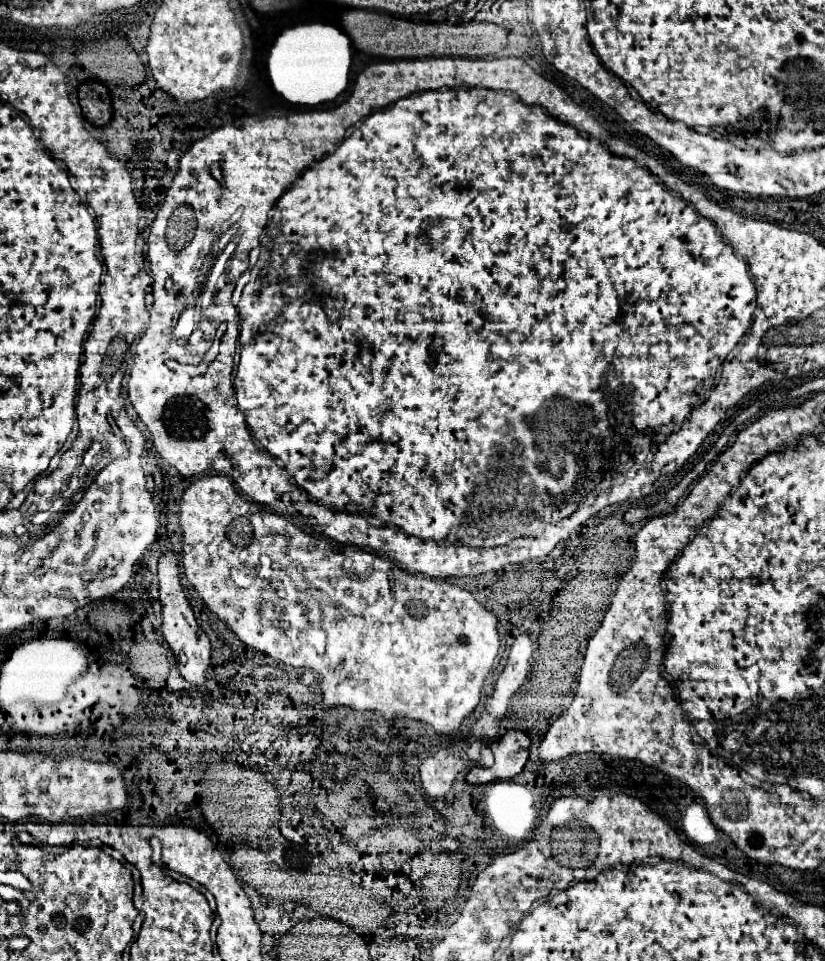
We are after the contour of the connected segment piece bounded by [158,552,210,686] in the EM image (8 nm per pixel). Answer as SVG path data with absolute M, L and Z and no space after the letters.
M164 552L158 564L158 580L160 580L160 604L162 604L162 634L176 658L178 672L184 680L194 686L204 686L206 670L210 668L210 640L198 626L192 606L186 598L186 592L180 584L180 568L174 552Z

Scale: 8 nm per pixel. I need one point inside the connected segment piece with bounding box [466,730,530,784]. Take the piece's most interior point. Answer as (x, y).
(510, 752)

